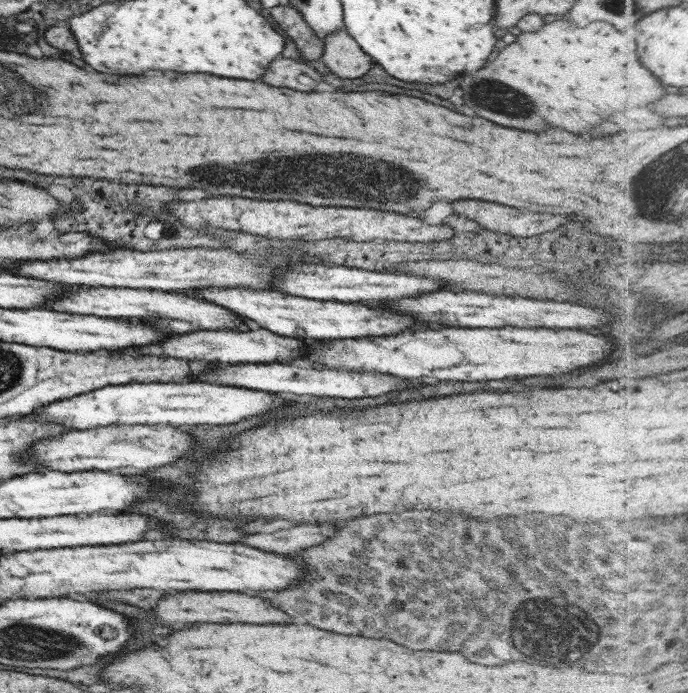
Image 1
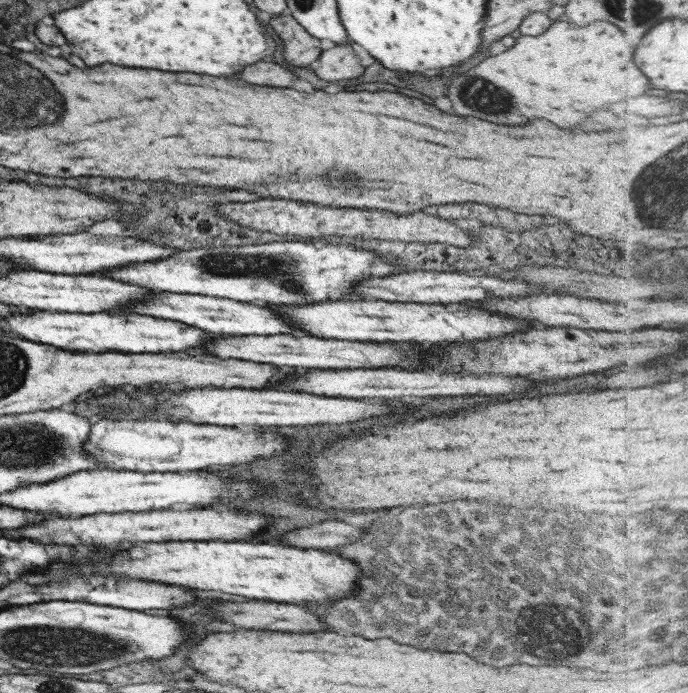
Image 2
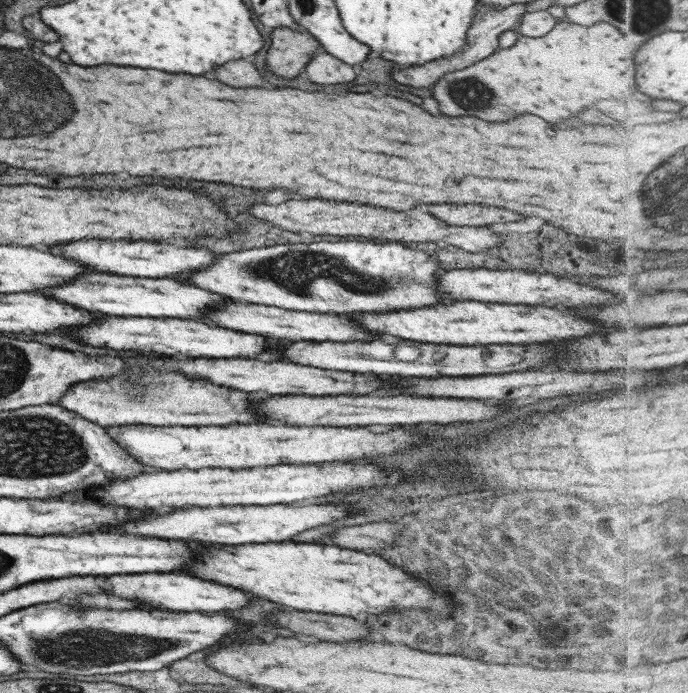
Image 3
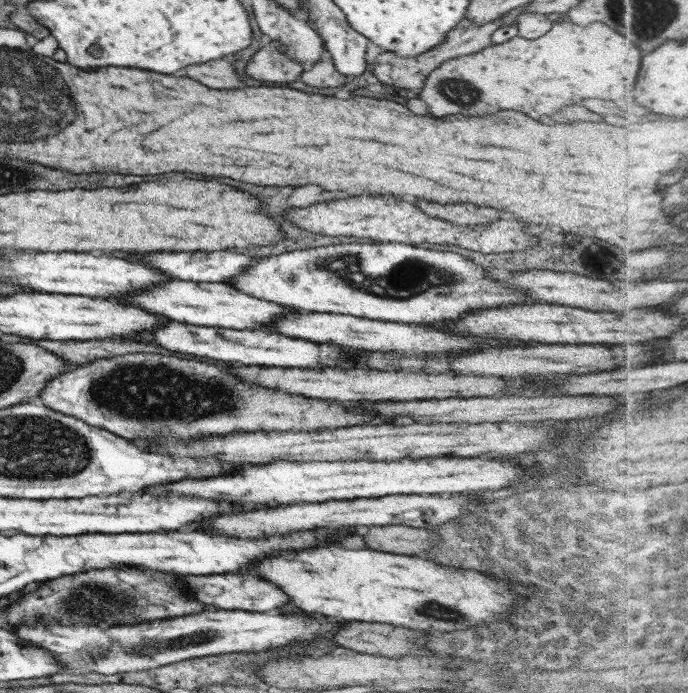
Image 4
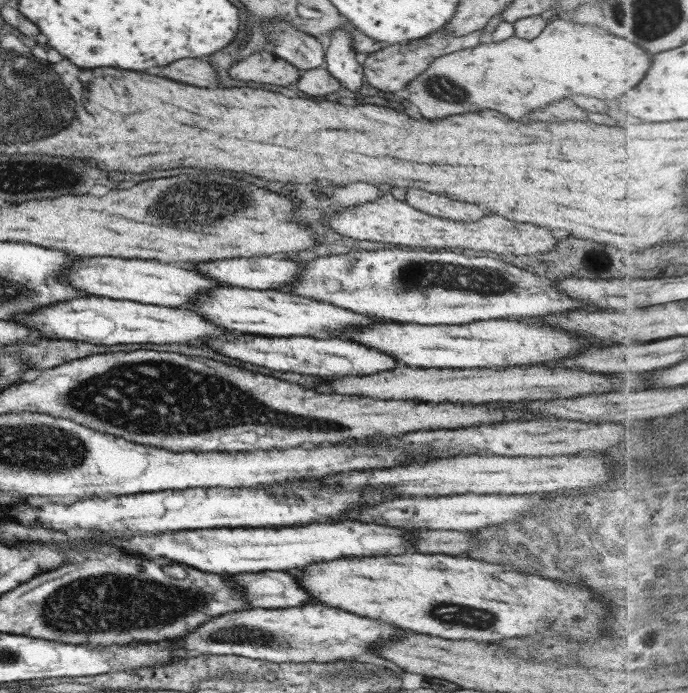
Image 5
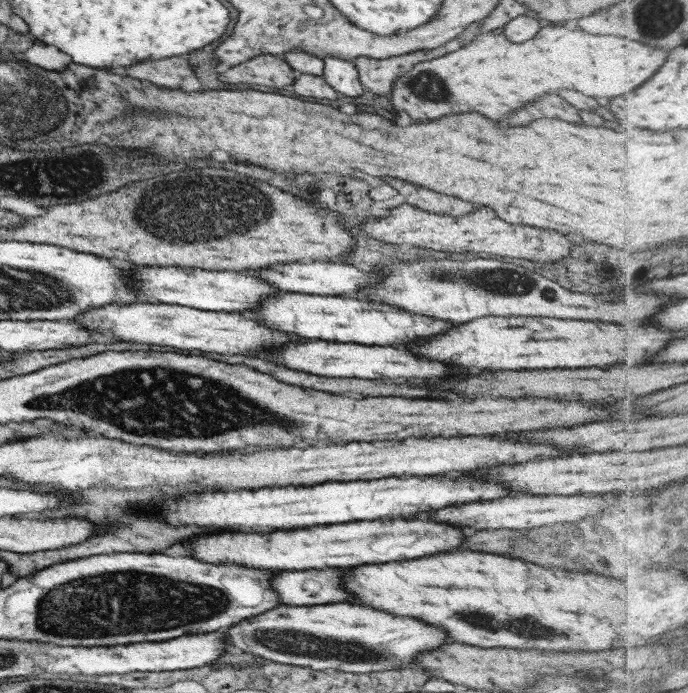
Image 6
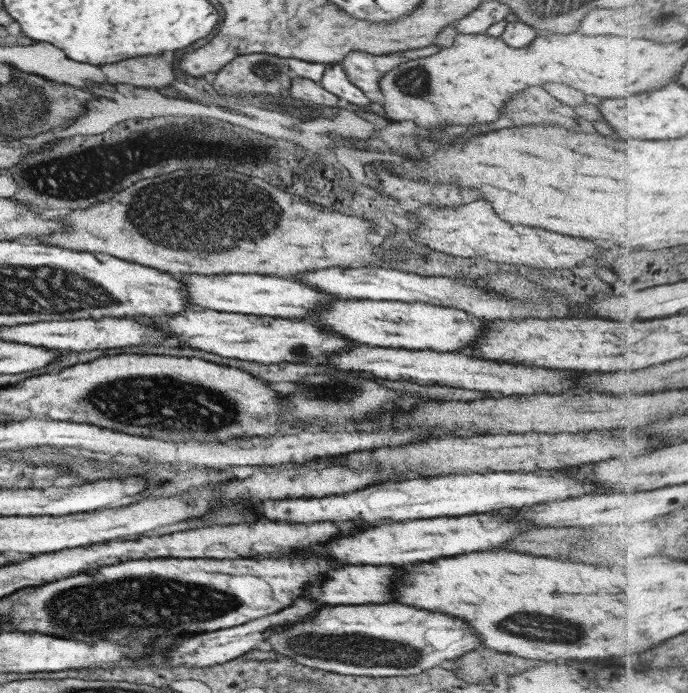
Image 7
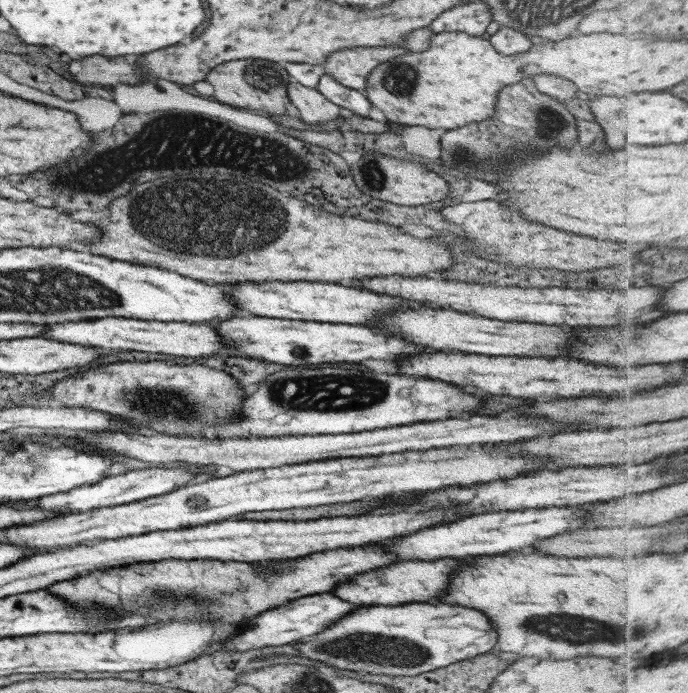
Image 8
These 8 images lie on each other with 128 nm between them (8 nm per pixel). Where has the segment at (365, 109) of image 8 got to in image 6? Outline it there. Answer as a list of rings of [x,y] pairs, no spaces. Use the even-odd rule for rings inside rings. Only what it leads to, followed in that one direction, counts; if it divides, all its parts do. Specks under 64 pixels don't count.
[[[327,56],[323,61],[325,65],[322,75],[334,90],[352,98],[362,96],[365,88],[354,63],[335,56]]]

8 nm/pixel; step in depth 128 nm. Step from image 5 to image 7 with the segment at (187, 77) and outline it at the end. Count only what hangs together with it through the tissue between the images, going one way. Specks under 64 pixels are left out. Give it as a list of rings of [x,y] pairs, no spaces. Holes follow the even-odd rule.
[[[160,56],[130,58],[124,62],[106,64],[100,68],[102,68],[102,72],[106,72],[106,78],[110,84],[122,82],[122,84],[134,84],[134,86],[142,86],[142,88],[168,86],[176,76],[172,62],[166,62]]]

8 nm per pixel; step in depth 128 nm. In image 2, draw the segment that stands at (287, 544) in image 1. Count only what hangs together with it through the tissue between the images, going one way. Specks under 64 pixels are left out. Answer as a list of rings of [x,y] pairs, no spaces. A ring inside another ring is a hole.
[[[326,520],[326,522],[320,522],[310,528],[298,528],[288,534],[282,534],[280,544],[288,544],[288,546],[296,546],[296,548],[316,548],[316,550],[324,548],[334,551],[332,548],[359,541],[362,533],[360,528],[348,526],[344,522]]]

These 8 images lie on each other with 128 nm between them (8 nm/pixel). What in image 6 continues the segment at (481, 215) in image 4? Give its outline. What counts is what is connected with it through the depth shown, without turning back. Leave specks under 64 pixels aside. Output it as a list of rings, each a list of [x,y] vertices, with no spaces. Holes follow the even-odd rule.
[[[394,178],[386,180],[386,182],[392,184],[394,188],[398,188],[398,192],[406,198],[406,204],[426,212],[458,217],[466,216],[476,209],[474,204],[470,204],[470,202],[464,202],[464,200],[458,200],[458,198],[450,198],[450,196],[444,196],[444,194],[436,194],[432,190],[408,184],[408,182],[400,182],[400,180],[394,180]],[[422,198],[426,198],[426,202],[422,202]]]

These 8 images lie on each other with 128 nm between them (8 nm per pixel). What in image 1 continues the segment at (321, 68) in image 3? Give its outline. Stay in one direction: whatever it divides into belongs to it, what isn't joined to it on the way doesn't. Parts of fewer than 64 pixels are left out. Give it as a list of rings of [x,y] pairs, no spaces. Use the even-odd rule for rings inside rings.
[[[345,28],[327,34],[324,43],[325,49],[318,63],[328,66],[334,74],[342,78],[360,78],[370,70],[372,58],[360,48]]]

